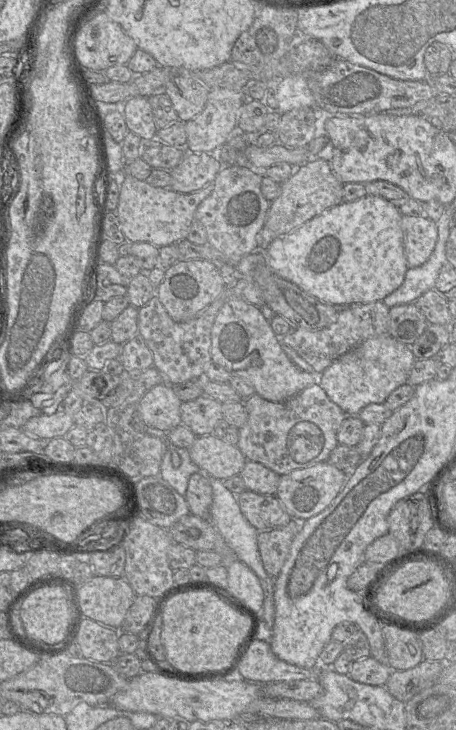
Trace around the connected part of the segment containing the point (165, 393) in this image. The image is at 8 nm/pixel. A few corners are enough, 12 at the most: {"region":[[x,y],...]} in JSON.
{"region":[[172,385],[144,394],[136,411],[148,426],[169,432],[182,424]]}

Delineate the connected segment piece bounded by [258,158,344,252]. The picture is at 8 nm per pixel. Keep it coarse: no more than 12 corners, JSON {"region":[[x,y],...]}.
{"region":[[317,158],[281,184],[258,249],[343,202],[344,184]]}

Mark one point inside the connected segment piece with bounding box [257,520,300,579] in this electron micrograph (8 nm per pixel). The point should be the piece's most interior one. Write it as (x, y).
(274, 545)

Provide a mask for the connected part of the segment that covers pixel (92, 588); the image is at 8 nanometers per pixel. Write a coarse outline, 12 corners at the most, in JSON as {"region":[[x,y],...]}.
{"region":[[124,577],[75,586],[82,616],[119,630],[136,594]]}

